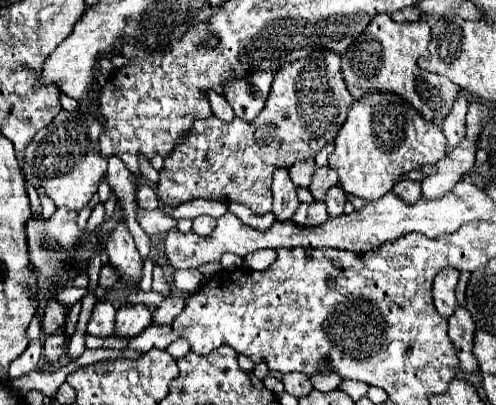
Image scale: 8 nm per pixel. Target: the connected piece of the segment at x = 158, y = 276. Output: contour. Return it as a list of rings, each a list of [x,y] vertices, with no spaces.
[[[155,265],[155,271],[153,271],[153,291],[155,291],[155,293],[161,293],[161,295],[165,295],[165,293],[171,291],[171,289],[169,289],[169,283],[167,283],[167,279],[163,277],[163,271],[161,271],[159,265]]]

